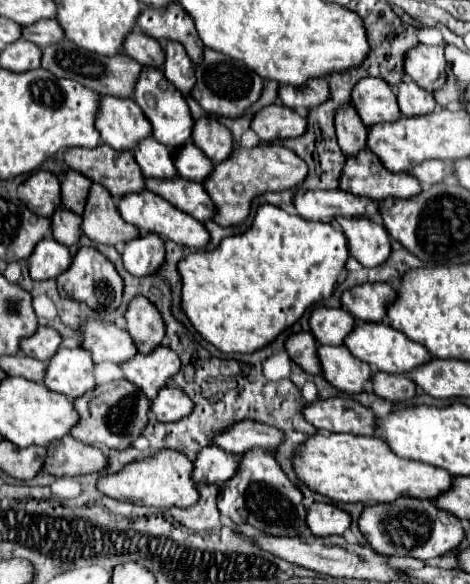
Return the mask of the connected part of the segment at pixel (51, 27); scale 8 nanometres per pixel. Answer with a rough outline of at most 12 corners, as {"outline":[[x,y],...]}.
{"outline":[[57,20],[23,26],[21,38],[47,48],[65,40]]}

